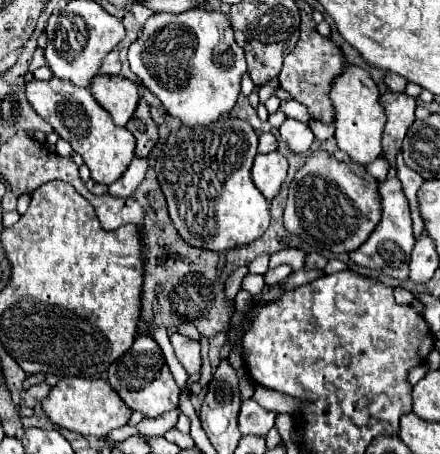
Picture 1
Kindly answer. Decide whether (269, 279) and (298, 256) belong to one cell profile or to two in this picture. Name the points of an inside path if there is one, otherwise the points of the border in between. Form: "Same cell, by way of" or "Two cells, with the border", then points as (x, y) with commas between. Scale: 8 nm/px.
Two cells, with the border (269, 269), (274, 269), (282, 264), (288, 264), (289, 266), (291, 266), (292, 271)

